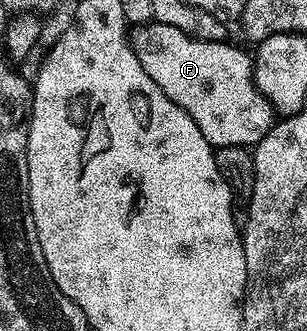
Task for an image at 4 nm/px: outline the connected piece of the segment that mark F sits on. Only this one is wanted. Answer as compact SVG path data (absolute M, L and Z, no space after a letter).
M137 23L131 28L130 42L132 51L142 61L142 69L202 129L202 137L218 147L248 147L260 142L260 139L274 125L274 112L268 103L268 98L256 88L256 82L252 76L253 56L248 55L240 47L235 47L232 41L210 41L209 39L195 39L182 29L174 29L174 25L165 23Z

